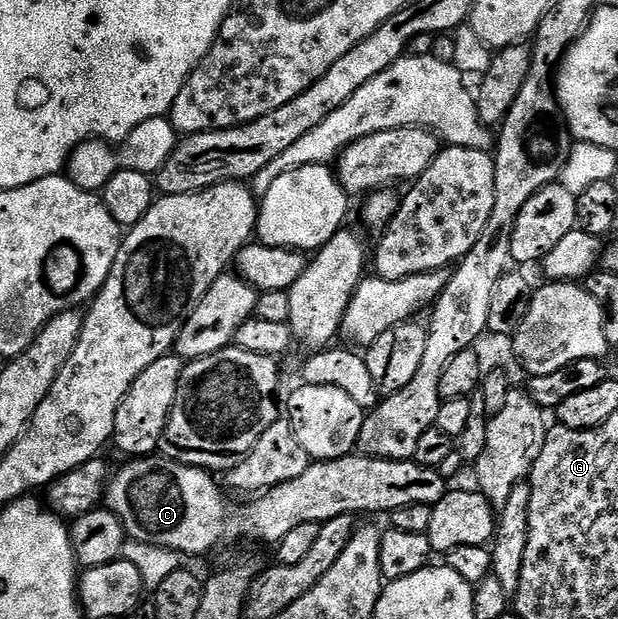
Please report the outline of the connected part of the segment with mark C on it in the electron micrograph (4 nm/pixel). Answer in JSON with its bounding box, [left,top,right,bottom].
[104,453,448,557]

